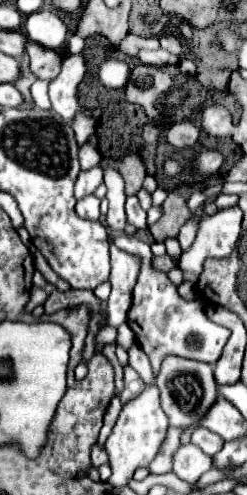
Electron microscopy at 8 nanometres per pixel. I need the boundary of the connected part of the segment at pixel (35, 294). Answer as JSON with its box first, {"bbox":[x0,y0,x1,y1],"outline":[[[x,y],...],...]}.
{"bbox":[24,287,48,313],"outline":[[[32,287],[32,291],[30,291],[30,301],[26,303],[24,311],[26,311],[26,313],[32,313],[32,309],[34,309],[34,307],[44,305],[46,297],[48,297],[48,293],[46,293],[44,289],[40,289],[40,287]]]}

